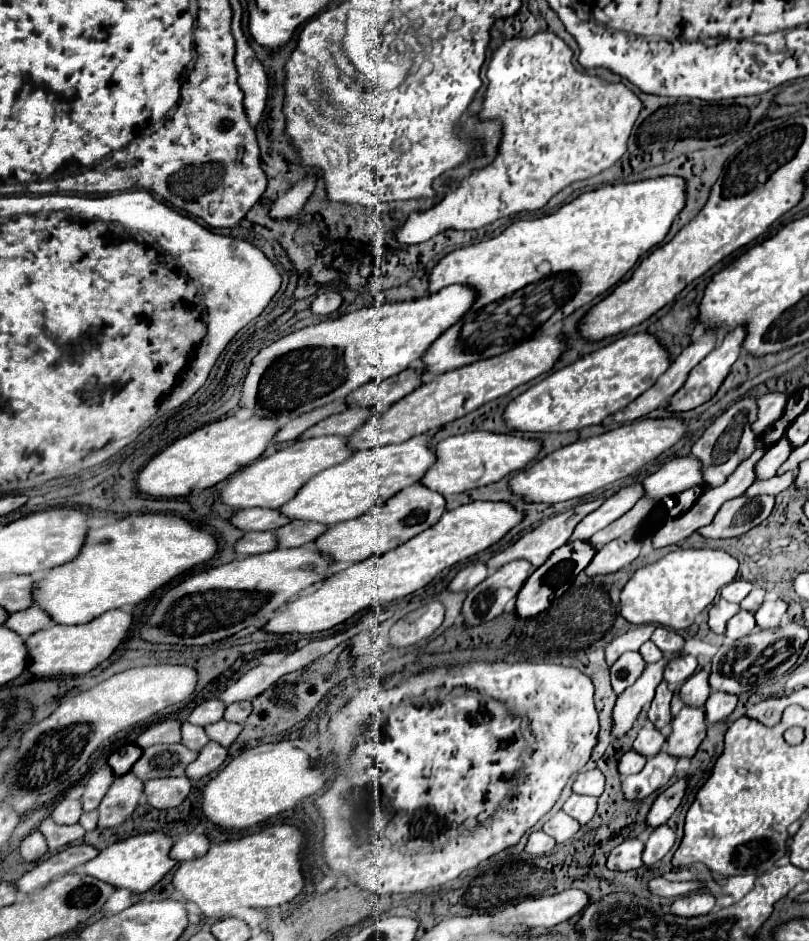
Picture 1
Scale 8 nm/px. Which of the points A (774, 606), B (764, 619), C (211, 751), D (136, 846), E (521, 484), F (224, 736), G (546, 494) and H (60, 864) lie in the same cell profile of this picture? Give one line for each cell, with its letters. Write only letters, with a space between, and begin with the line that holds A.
A B
C
D
E G
F
H

